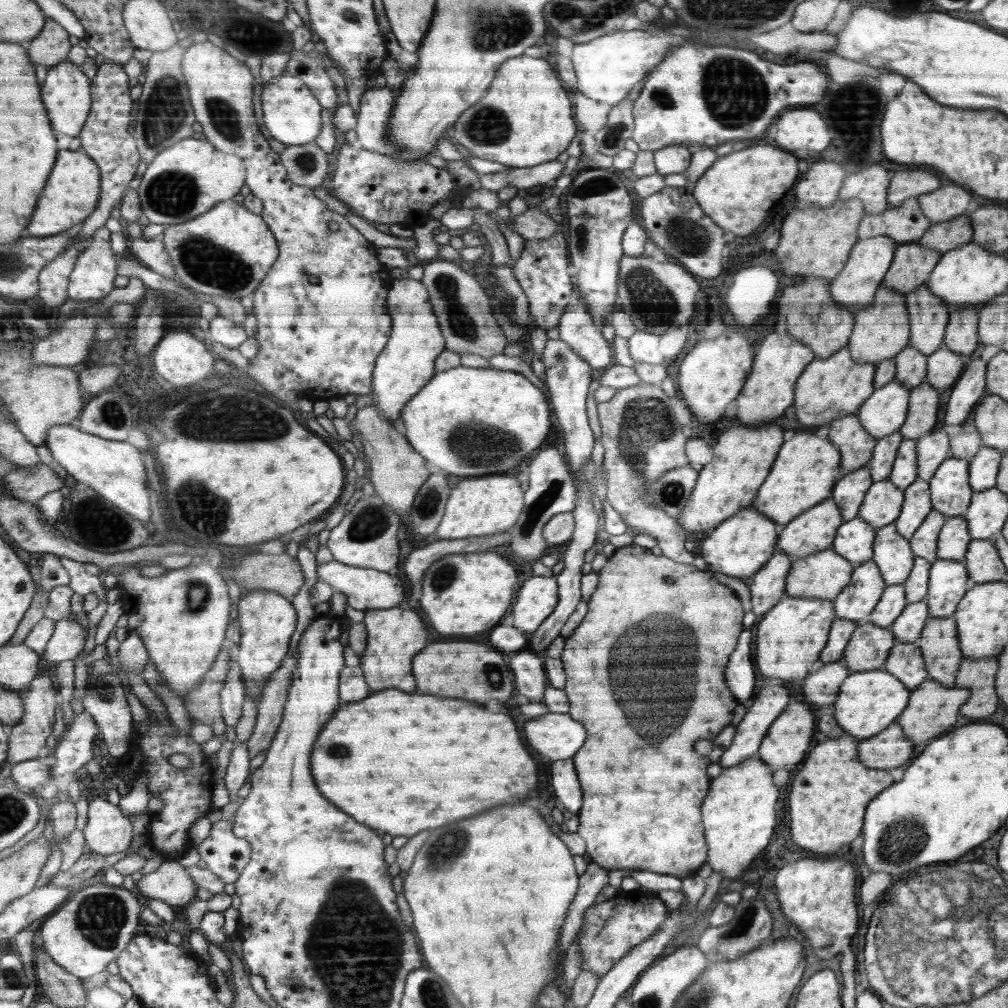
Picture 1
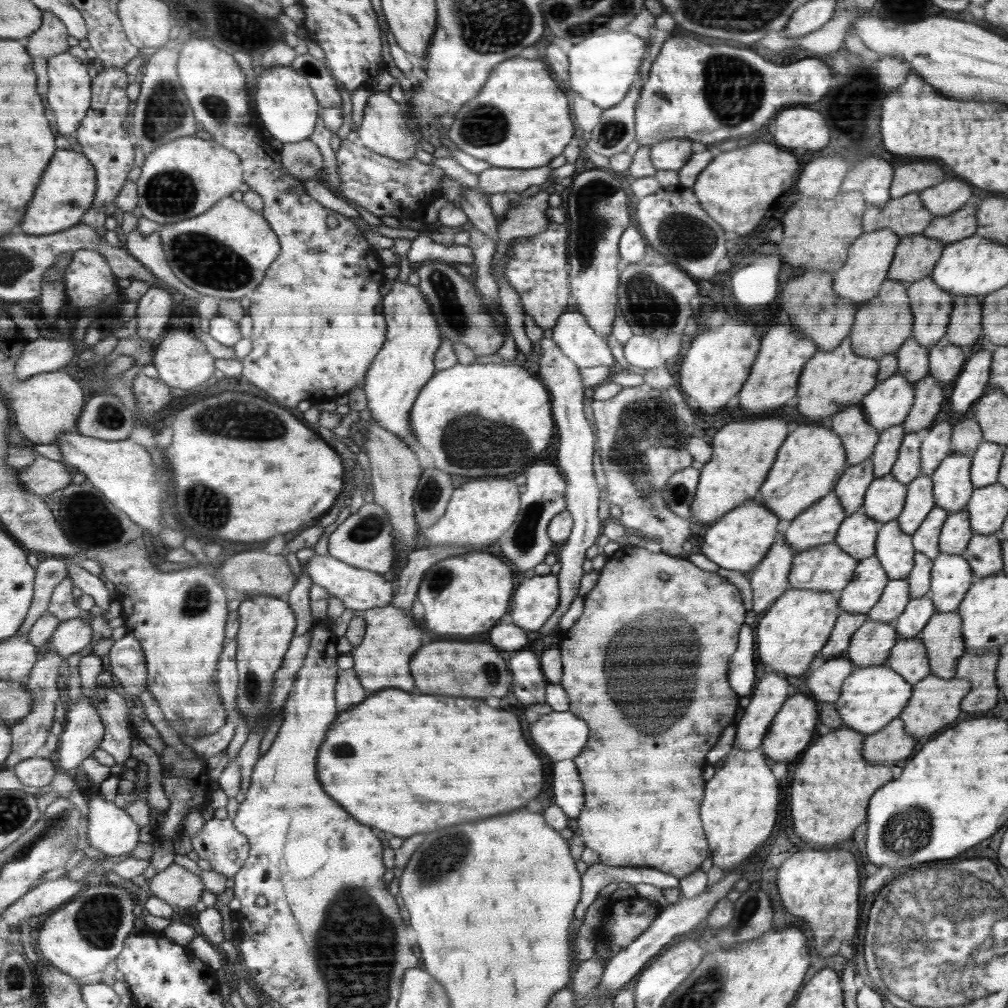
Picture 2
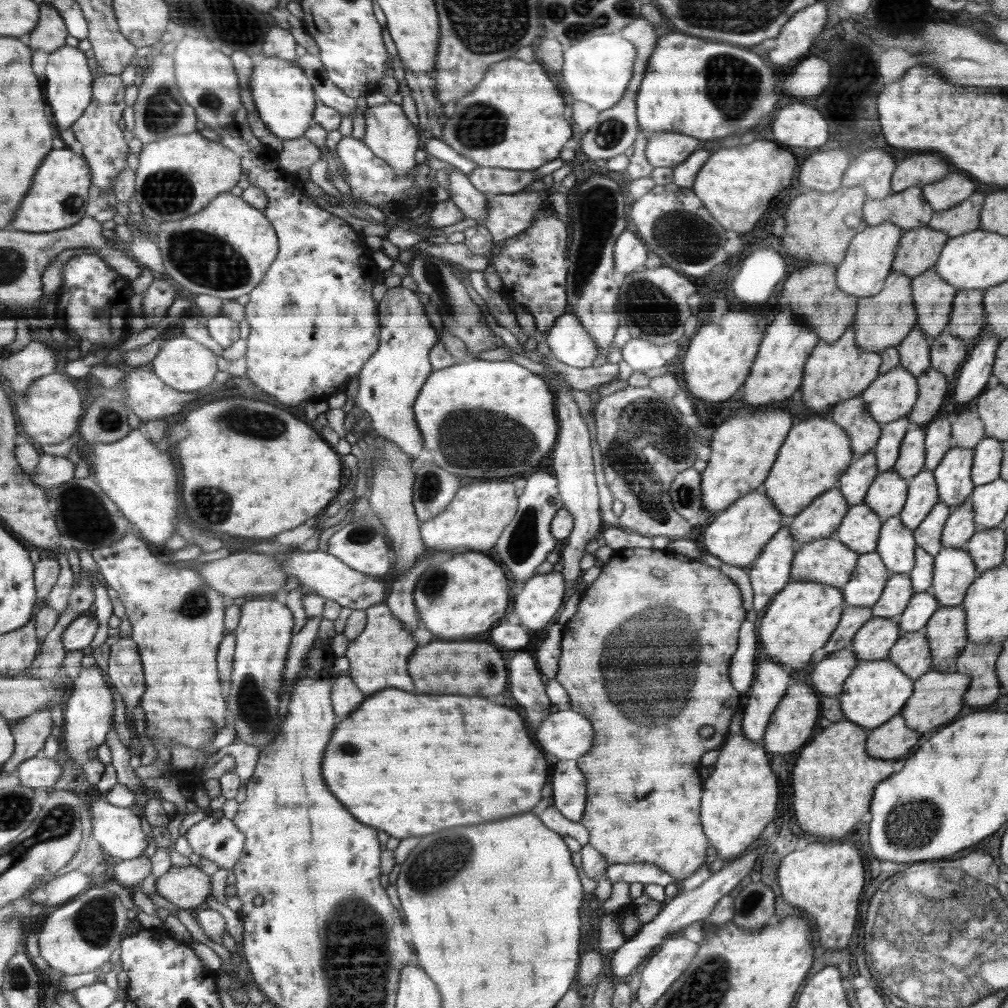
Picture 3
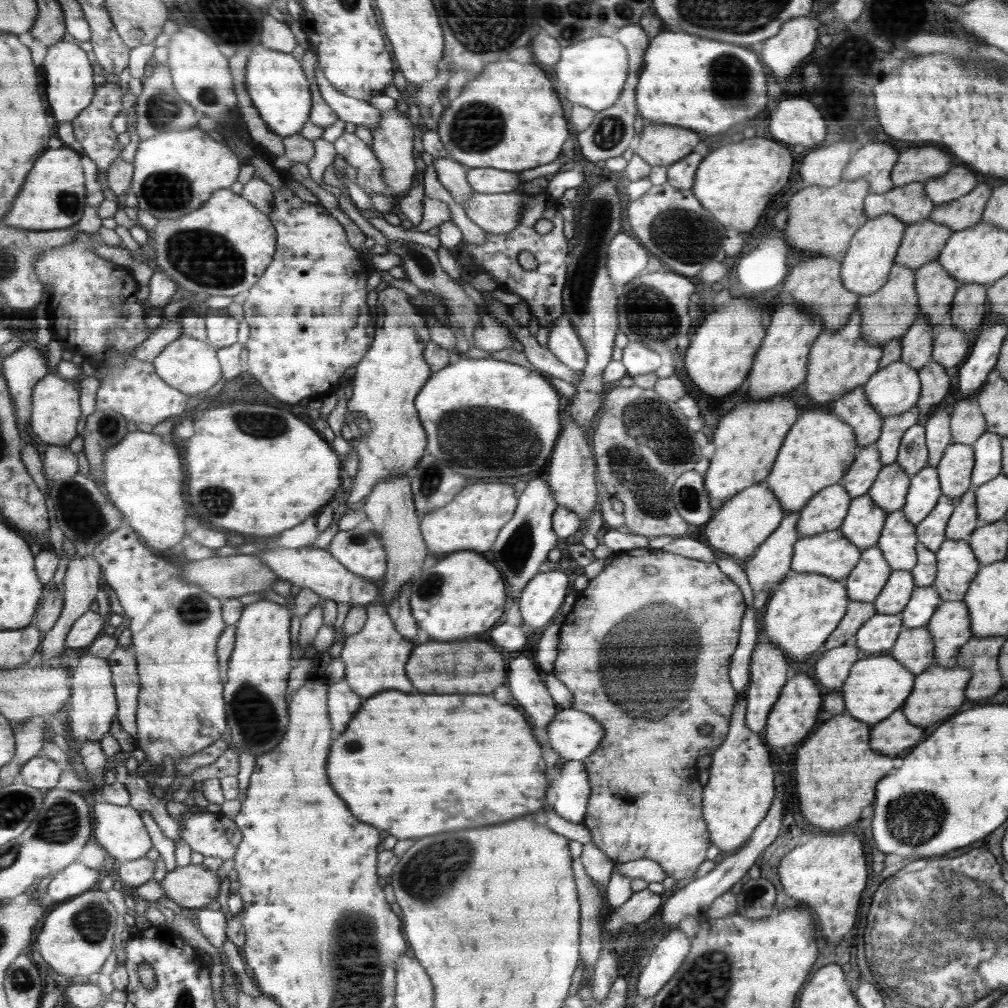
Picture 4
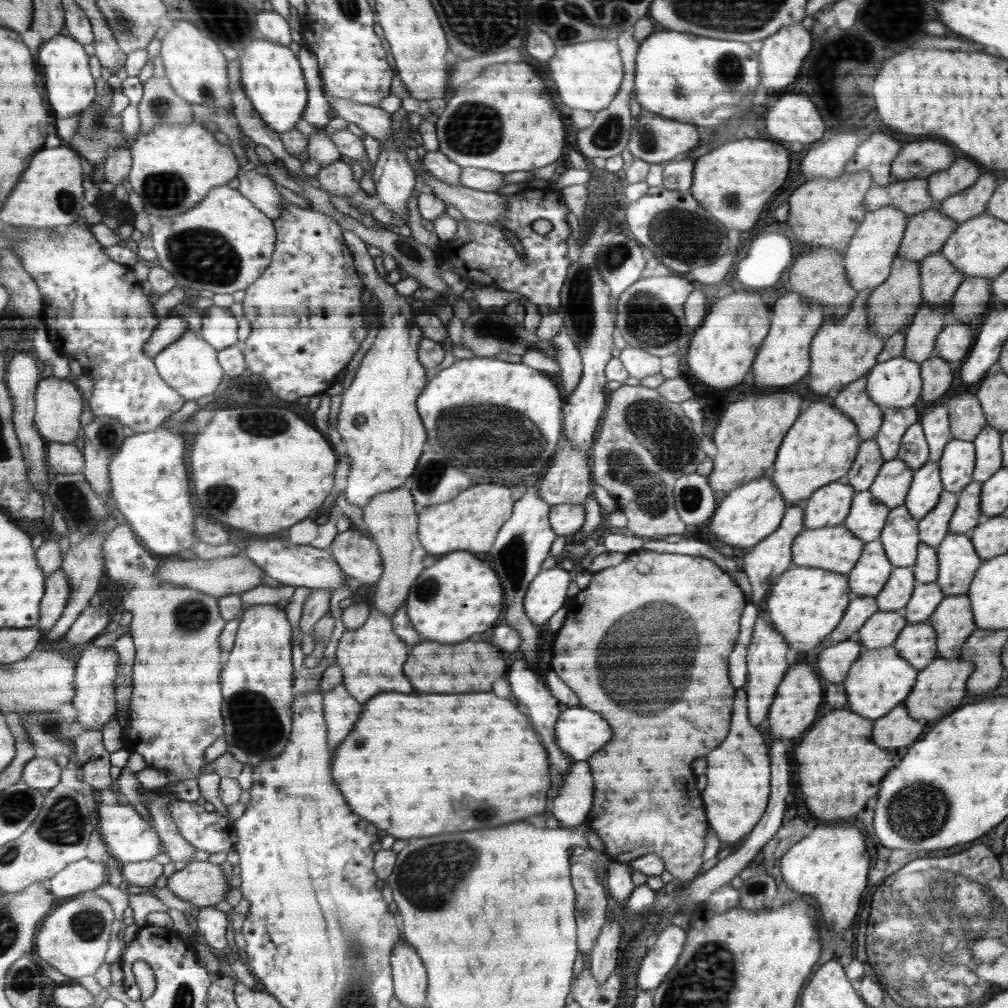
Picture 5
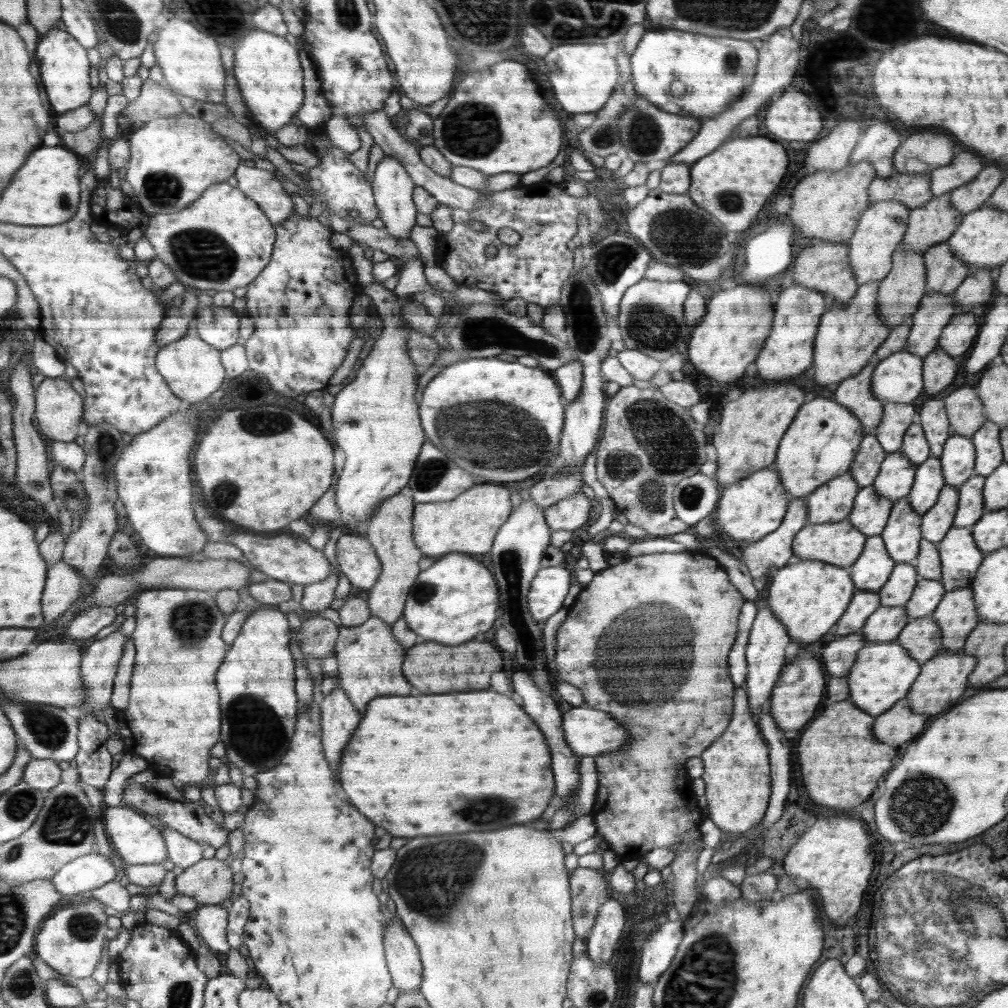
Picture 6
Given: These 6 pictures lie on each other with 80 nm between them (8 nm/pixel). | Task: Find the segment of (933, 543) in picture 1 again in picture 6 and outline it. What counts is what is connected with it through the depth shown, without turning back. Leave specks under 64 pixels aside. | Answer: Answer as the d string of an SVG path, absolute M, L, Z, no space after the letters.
M944 485L936 504L922 516L921 532L925 540L940 542L953 528L953 518L959 503L959 487Z

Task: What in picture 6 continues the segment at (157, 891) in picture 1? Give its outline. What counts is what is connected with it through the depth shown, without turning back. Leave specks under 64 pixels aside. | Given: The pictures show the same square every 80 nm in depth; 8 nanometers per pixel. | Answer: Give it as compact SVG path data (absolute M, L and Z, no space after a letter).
M202 858L176 876L176 895L192 897L198 906L224 903L235 885L233 875L224 860Z

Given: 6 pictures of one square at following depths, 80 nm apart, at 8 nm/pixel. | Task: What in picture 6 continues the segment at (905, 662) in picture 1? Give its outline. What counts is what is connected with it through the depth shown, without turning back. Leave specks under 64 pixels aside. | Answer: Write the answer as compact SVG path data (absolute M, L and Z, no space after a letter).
M931 614L910 620L896 638L922 666L941 652L942 640L941 627Z

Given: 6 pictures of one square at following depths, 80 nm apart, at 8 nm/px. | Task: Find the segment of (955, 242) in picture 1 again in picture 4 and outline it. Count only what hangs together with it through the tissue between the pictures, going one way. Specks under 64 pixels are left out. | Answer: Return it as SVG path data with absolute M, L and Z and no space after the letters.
M983 181L960 199L936 206L929 218L937 221L938 224L949 225L954 233L970 228L981 221L982 213L986 208L987 200L991 198L993 189L990 181Z

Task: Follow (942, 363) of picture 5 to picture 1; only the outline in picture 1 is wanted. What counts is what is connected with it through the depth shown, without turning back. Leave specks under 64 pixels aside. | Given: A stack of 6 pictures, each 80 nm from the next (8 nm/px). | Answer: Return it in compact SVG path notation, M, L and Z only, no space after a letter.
M927 382L910 391L909 414L900 428L903 438L917 440L930 434L930 430L938 422L938 406L938 392Z

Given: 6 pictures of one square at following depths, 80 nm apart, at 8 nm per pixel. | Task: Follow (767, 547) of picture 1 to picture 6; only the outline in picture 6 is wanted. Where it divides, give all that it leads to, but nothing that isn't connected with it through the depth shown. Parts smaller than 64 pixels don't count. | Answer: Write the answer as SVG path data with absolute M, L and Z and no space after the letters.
M764 468L721 490L720 502L717 503L714 511L715 520L718 527L722 529L723 540L730 539L734 542L746 540L753 543L781 527L780 522L783 522L787 514L786 506L789 506L788 498L786 498L786 488L782 483L780 471Z

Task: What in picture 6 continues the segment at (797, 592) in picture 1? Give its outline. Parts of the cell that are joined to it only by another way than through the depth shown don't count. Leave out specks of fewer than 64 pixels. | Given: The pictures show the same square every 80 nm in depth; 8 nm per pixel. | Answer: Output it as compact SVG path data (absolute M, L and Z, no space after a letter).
M848 519L806 524L793 542L795 559L821 560L842 568L852 567L868 542L866 534Z

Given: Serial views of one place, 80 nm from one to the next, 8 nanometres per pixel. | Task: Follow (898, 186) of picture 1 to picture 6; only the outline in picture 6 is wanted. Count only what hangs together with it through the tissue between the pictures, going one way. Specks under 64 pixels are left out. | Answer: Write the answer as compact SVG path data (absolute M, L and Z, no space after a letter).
M926 128L914 131L907 137L904 143L897 148L893 156L895 172L914 174L914 170L906 168L908 158L918 158L924 162L928 168L924 173L930 173L936 168L948 166L954 156L954 140L948 138L946 134L936 134Z

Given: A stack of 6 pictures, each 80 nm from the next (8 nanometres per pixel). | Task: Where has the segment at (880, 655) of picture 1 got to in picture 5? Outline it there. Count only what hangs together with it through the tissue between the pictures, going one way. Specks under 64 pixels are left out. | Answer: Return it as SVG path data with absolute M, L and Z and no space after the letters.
M904 608L898 610L879 610L866 619L855 638L868 648L884 648L893 646L901 631L908 626Z

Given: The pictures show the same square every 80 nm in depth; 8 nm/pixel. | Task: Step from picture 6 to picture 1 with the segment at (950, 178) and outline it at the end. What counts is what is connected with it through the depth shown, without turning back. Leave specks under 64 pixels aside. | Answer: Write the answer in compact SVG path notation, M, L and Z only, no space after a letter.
M948 182L946 186L922 194L916 199L922 214L931 220L931 224L936 224L964 214L970 204L970 193L965 187Z

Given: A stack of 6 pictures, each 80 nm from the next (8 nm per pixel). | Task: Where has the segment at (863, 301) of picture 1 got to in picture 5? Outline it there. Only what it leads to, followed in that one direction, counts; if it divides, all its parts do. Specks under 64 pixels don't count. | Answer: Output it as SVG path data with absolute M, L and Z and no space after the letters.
M886 206L865 215L865 220L857 228L856 234L844 252L845 272L848 273L849 284L852 284L854 290L858 293L867 288L873 291L889 278L892 274L893 260L901 248L901 240L905 236L905 228L909 221L905 212L892 206Z

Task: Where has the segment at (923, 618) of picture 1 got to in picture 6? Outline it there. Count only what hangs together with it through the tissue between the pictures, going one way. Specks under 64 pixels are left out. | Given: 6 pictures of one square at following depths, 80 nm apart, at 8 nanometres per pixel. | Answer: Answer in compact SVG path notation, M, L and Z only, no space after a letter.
M919 580L910 600L905 604L911 620L933 613L945 593L945 585L940 580Z

